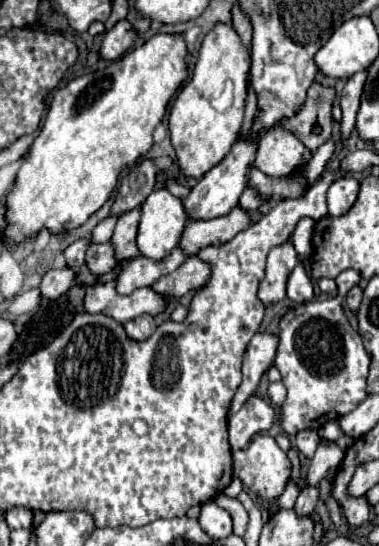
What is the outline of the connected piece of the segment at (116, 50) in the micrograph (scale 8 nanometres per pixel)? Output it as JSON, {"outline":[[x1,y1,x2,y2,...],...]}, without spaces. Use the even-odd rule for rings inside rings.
{"outline":[[119,21,111,31,105,33,105,37,101,41,101,49,99,49,101,59,105,59,105,61,119,59,125,51,131,49,135,39,137,39,137,33,131,27,131,23,129,21]]}

